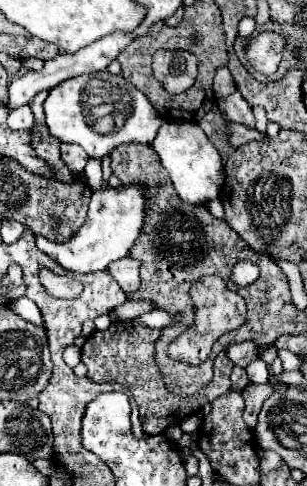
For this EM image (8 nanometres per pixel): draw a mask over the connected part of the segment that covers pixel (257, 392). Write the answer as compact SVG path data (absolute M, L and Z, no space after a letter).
M264 383L264 385L248 385L242 395L246 399L246 409L244 409L244 421L248 425L248 429L252 431L254 425L256 425L256 417L262 409L262 403L274 393L272 385L270 383Z

